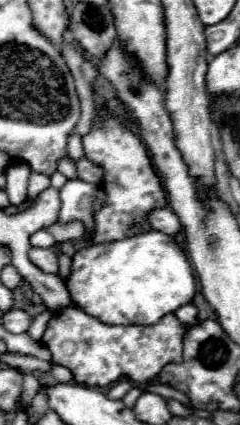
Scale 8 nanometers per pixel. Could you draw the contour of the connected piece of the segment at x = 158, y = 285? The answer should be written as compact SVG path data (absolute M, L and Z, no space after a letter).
M154 230L78 250L66 286L78 308L106 324L156 324L164 314L190 304L196 294L192 266L182 246Z

